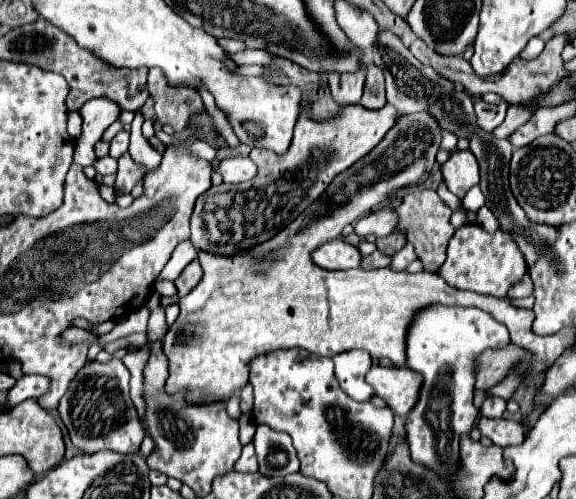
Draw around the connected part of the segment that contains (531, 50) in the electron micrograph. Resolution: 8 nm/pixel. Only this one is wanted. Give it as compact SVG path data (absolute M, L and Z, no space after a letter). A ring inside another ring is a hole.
M534 37L532 41L528 41L528 45L524 47L524 53L520 53L522 59L536 59L544 49L544 41L540 37Z

